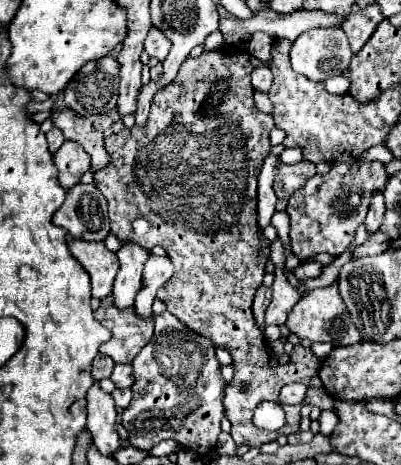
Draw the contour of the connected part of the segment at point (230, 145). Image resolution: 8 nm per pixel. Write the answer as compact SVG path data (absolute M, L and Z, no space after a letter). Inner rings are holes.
M221 49L221 51L203 51L197 59L193 57L187 57L177 73L177 77L167 83L165 87L161 87L153 101L151 101L151 115L149 115L149 125L147 129L139 129L139 127L133 127L133 129L123 129L121 133L113 133L111 137L105 139L105 149L107 153L111 155L111 163L107 165L107 169L101 169L99 173L95 173L95 185L99 187L99 191L105 195L105 199L109 201L109 219L111 219L111 233L115 233L115 237L121 241L121 243L137 243L141 245L143 249L151 251L155 245L161 245L169 259L173 261L175 265L175 273L173 277L167 281L167 285L163 285L157 293L157 297L167 305L167 311L173 313L179 321L183 321L189 329L195 329L195 333L203 335L203 337L209 337L213 345L223 345L229 349L229 353L233 355L233 367L235 367L235 377L233 381L227 385L225 389L225 399L223 399L223 405L225 405L225 415L227 419L231 421L233 429L231 429L231 437L235 439L237 445L249 445L249 447L259 447L263 443L269 443L269 441L275 441L279 435L289 435L289 433L297 433L299 431L299 421L301 421L301 405L291 405L291 407L285 407L285 417L287 417L287 425L281 427L279 431L265 431L265 429L257 429L253 425L253 411L259 403L263 401L279 401L279 391L283 385L287 383L309 383L309 379L319 371L319 365L321 365L321 359L317 359L309 349L301 347L301 345L295 345L292 353L290 354L289 363L285 365L269 365L269 359L267 359L267 345L263 343L263 335L261 331L257 329L255 325L255 319L253 319L253 313L251 313L251 303L253 303L253 295L255 291L261 287L261 281L263 281L263 275L265 275L265 265L269 261L269 241L263 237L261 229L257 227L257 175L261 171L261 165L263 165L263 159L269 155L269 149L271 149L271 143L269 143L269 131L275 127L273 123L273 117L271 115L265 115L265 113L259 113L259 109L255 109L255 103L253 103L253 89L251 89L251 55L247 51L241 51L241 49ZM217 81L227 81L229 85L229 99L223 97L223 101L215 107L211 105L205 105L207 97L211 95L211 87L217 83Z

